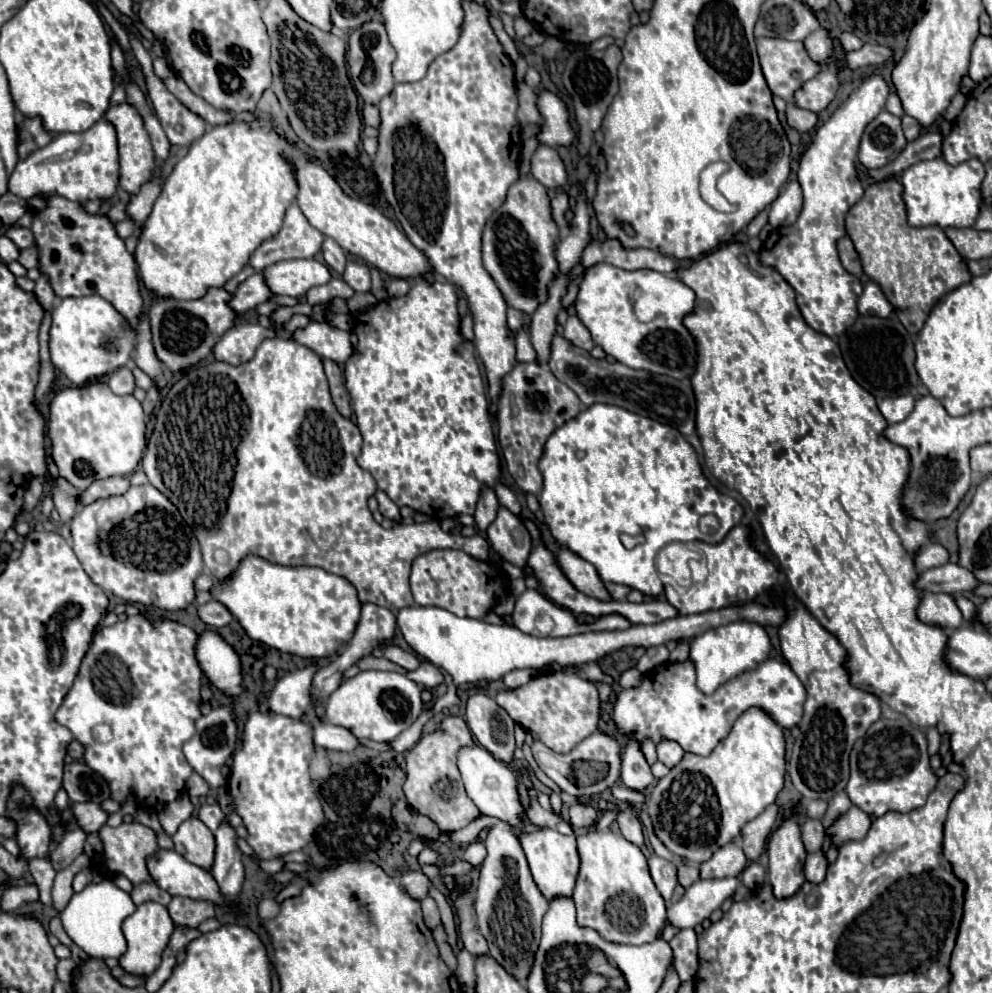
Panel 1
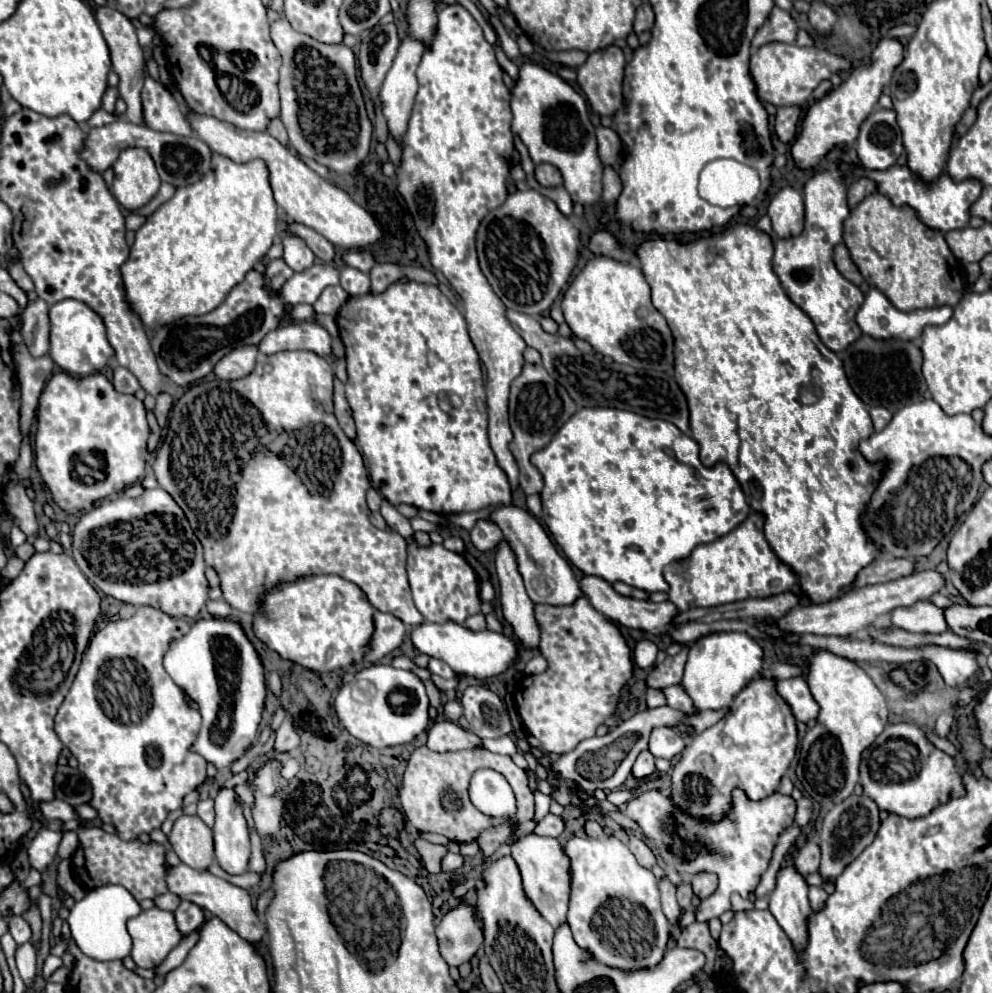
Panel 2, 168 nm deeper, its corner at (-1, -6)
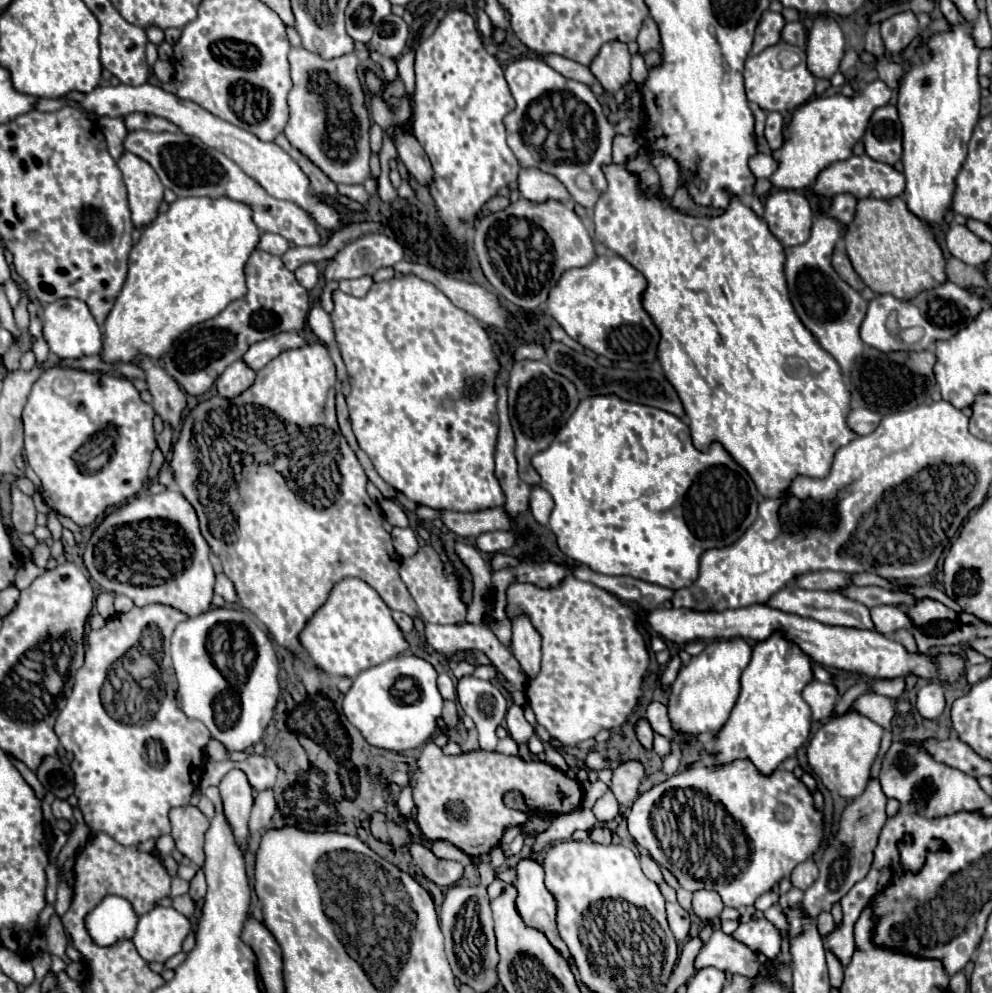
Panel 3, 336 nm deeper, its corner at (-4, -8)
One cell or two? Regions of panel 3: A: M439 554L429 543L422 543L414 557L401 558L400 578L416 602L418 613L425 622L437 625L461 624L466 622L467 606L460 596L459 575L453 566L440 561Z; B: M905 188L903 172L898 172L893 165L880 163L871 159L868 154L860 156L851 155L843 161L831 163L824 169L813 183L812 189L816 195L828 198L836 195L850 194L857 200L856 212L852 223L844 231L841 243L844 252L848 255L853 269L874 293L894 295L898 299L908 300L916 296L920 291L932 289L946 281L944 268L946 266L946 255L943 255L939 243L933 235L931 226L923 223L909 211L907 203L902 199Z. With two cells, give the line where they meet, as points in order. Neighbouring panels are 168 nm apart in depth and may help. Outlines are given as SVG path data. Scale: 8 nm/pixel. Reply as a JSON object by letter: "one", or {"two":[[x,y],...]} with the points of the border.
{"A":"one","B":{"two":[[900,196],[892,198],[862,197],[857,200]]}}

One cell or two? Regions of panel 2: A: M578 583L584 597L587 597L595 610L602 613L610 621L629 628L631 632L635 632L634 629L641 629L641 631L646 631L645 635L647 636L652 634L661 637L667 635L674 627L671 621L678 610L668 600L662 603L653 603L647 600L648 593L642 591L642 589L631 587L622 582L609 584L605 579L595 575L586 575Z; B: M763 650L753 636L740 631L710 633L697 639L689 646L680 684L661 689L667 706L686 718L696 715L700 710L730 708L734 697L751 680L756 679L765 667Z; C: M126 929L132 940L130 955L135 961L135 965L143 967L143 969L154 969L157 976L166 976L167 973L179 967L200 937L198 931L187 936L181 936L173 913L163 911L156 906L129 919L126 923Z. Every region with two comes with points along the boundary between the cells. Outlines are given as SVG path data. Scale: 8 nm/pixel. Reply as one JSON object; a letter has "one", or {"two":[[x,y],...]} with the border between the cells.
{"A":{"two":[[612,584],[618,592],[625,596],[646,600]]},"B":{"two":[[680,684],[690,696],[692,703],[699,710]]},"C":{"two":[[184,936],[168,953],[155,969]]}}

